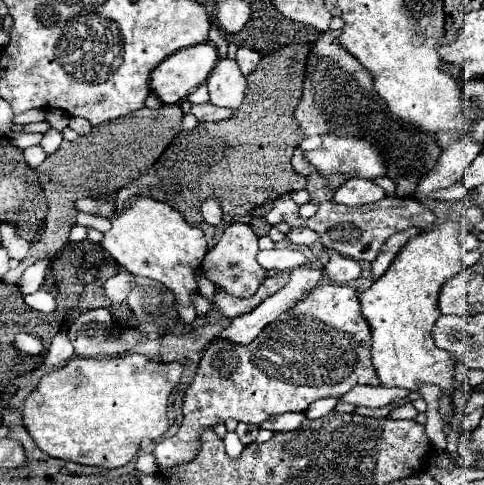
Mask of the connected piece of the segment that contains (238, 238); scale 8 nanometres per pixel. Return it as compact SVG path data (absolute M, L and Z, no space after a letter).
M236 221L236 223L226 225L220 241L206 253L202 269L204 269L206 277L214 283L216 289L226 291L234 297L252 297L258 291L258 287L262 285L262 281L266 279L266 269L256 261L258 251L260 251L258 237L254 235L252 227Z

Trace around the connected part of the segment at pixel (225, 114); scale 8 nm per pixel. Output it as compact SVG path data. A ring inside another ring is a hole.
M204 103L204 105L192 105L190 113L198 119L198 121L222 121L222 119L228 119L232 117L232 109L224 109L224 107L216 107L212 103Z

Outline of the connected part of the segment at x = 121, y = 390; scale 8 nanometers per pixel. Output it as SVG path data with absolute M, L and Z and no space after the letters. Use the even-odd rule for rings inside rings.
M130 353L112 359L70 359L62 369L46 373L22 403L22 425L36 445L50 457L116 469L130 463L142 439L160 439L168 431L168 395L182 375L180 363L156 363L144 355Z

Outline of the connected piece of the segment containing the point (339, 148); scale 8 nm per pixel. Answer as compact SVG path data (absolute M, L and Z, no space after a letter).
M322 135L324 145L316 151L308 151L306 159L320 171L324 179L332 185L332 189L338 189L342 183L346 183L352 177L364 177L364 179L376 179L386 175L386 163L382 157L382 147L376 141L368 139L356 139L356 137L332 137Z

